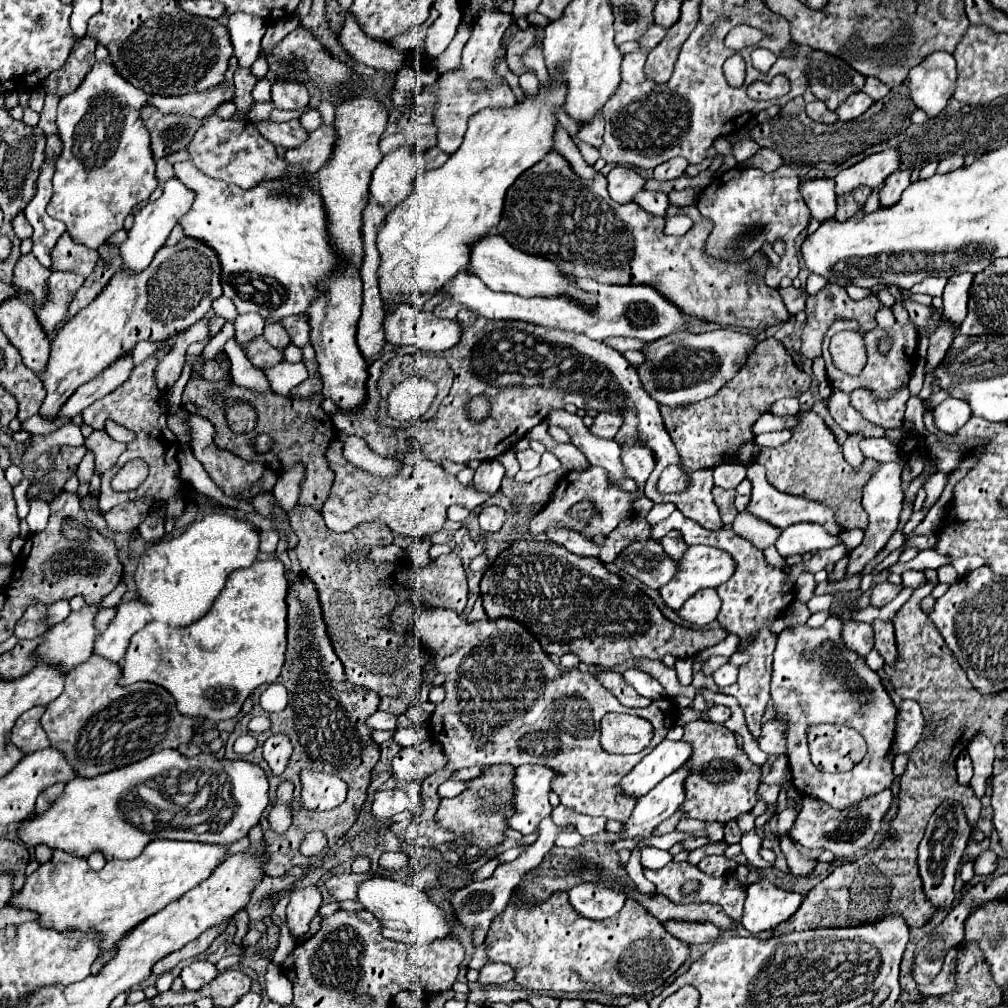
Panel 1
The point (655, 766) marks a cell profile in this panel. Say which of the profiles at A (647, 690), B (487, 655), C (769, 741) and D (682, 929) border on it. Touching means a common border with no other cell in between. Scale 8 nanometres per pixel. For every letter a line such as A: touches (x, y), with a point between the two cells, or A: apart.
A: apart
B: touches (625, 773)
C: apart
D: apart

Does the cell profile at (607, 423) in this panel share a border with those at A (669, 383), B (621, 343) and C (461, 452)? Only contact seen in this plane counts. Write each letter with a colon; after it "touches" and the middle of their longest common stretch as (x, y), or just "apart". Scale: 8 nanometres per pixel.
A: apart
B: apart
C: touches (621, 416)

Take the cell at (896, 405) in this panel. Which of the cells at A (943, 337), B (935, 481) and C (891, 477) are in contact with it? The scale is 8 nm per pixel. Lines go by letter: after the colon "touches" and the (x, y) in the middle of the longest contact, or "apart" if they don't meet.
A: apart
B: apart
C: apart

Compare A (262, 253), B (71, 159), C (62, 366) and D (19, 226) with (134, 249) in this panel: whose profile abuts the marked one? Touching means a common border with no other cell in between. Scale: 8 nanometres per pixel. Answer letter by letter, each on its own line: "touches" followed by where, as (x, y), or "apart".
A: touches (191, 199)
B: touches (139, 206)
C: touches (143, 269)
D: apart

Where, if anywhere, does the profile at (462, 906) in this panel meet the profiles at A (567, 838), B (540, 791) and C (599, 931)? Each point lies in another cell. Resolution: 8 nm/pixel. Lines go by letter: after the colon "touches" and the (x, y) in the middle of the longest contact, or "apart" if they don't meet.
A: touches (561, 831)
B: touches (541, 821)
C: touches (497, 916)

